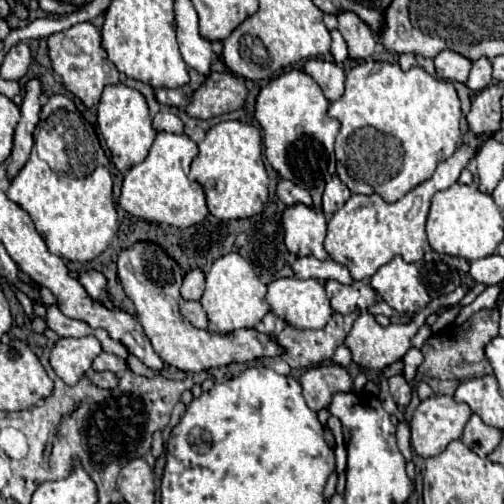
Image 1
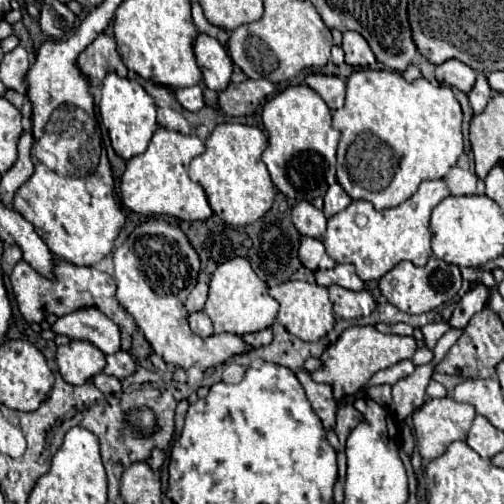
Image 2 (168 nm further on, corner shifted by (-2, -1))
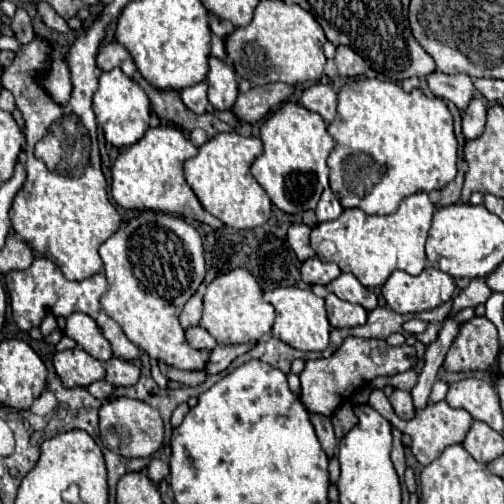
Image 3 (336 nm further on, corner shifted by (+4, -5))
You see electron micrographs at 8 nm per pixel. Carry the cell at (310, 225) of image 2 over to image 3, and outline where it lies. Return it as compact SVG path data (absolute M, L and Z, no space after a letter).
M292 223L288 229L288 243L294 249L294 253L298 255L300 261L308 259L314 255L314 249L310 245L310 227L304 223Z

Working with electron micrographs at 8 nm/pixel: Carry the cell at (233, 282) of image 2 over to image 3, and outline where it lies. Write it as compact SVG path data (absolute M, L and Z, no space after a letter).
M232 269L224 275L214 277L206 287L204 313L200 325L220 343L256 343L264 333L272 329L274 307L262 299L262 289L258 281L246 269Z

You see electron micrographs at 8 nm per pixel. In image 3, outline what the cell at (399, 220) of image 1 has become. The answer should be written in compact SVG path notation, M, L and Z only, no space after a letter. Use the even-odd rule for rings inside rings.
M418 191L406 197L398 211L384 217L366 215L362 209L344 209L340 219L318 223L312 229L310 243L322 261L334 261L342 271L352 273L364 287L380 287L388 275L402 269L410 275L418 275L426 265L425 243L434 213L434 203L428 193ZM332 243L334 253L324 253L324 245Z

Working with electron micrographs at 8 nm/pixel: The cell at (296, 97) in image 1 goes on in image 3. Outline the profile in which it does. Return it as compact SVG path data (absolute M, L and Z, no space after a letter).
M286 101L260 127L264 151L252 163L252 175L270 195L272 203L284 213L304 213L318 205L318 199L328 185L326 159L334 149L334 139L326 131L326 121L300 103Z

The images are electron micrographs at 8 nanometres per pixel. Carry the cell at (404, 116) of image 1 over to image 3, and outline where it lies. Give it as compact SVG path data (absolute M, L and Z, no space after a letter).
M354 79L348 81L346 85L342 85L340 93L338 93L338 115L336 119L328 125L328 133L334 137L336 147L332 149L330 157L328 157L328 167L330 167L330 187L332 193L340 199L342 207L358 207L362 211L366 211L368 215L390 215L398 209L400 201L408 195L414 195L416 191L426 191L430 193L432 189L442 189L446 183L450 183L457 174L457 151L458 142L454 137L454 129L452 129L452 113L448 111L444 99L440 97L426 97L422 93L422 89L412 89L410 93L406 93L398 83L390 83L390 81L380 81L380 79Z

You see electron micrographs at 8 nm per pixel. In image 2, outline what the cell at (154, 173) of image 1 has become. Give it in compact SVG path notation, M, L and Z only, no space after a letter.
M158 127L148 149L140 155L134 155L126 163L126 171L120 181L122 203L142 215L170 215L182 221L208 219L212 209L204 195L204 189L188 177L190 161L204 151L204 143L196 135L182 135Z

